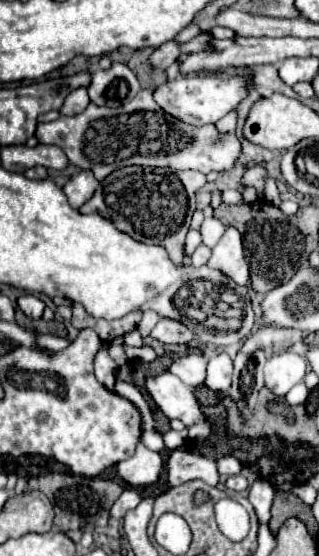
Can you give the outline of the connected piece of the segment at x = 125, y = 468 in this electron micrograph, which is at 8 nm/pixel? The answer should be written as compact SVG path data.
M143 442L137 444L137 452L131 458L117 464L119 476L131 486L147 486L157 482L161 468L163 468L161 456L145 448Z

